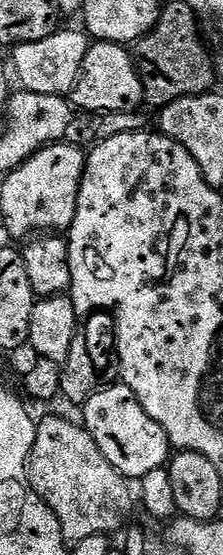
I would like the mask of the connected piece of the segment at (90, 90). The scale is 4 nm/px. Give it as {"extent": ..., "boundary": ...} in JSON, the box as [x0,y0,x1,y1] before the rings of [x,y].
{"extent":[72,41,145,114],"boundary":[[[91,41],[72,91],[74,105],[90,114],[132,114],[143,109],[145,100],[133,53],[121,42]]]}

